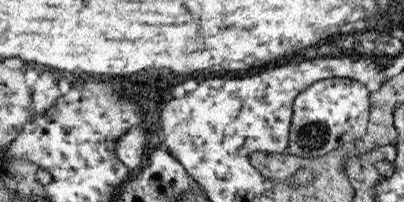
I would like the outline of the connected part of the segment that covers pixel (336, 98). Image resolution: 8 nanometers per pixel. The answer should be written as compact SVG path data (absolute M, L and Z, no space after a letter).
M329 78L311 84L294 100L288 154L306 159L322 157L371 133L371 93L363 81L349 78Z

